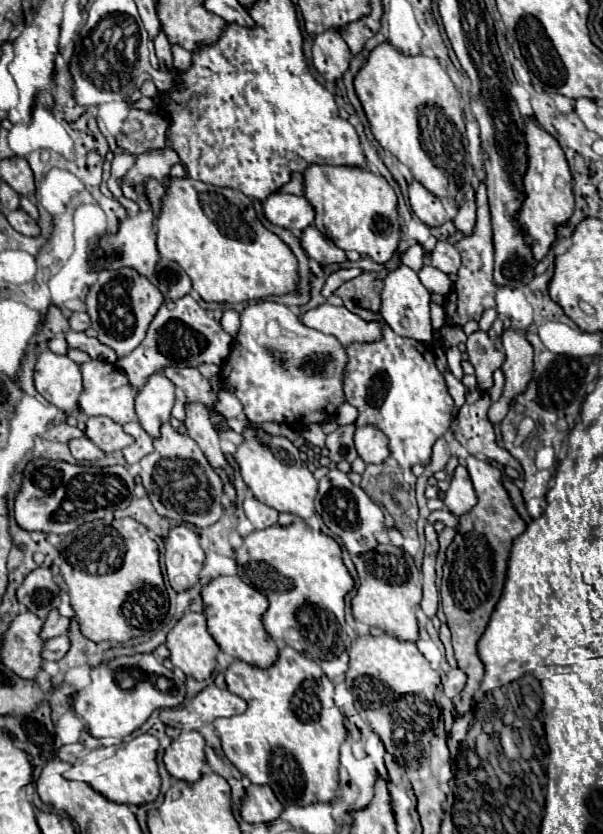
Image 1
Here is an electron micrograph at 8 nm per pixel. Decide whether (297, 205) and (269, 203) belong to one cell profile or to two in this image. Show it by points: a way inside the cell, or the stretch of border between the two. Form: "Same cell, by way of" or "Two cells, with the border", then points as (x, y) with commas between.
Same cell, by way of (283, 205)

